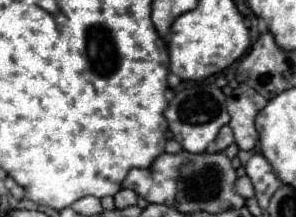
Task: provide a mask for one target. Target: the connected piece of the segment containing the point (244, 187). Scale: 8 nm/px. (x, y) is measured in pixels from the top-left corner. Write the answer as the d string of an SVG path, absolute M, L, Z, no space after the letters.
M241 176L241 178L237 180L237 184L235 184L235 190L237 190L243 198L253 198L253 194L255 194L249 176Z

